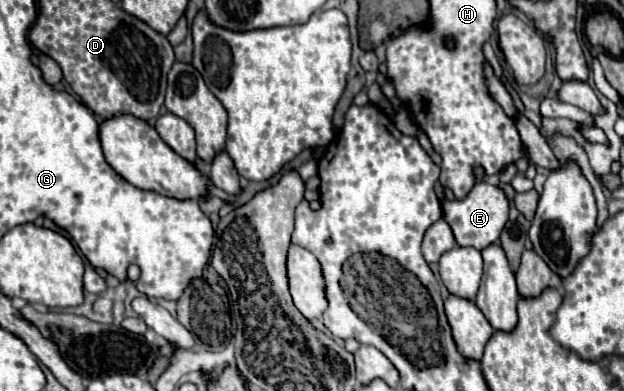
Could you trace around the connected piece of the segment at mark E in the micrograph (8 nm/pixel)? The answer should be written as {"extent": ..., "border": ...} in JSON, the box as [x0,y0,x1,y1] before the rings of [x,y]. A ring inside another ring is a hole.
{"extent":[442,181,508,251],"border":[[[478,181],[464,199],[460,199],[460,201],[448,201],[446,199],[442,203],[442,207],[444,207],[444,219],[452,227],[456,243],[460,247],[474,247],[478,251],[486,249],[486,245],[498,243],[498,237],[500,237],[500,233],[508,221],[506,195],[498,187],[488,185],[484,181]]]}

